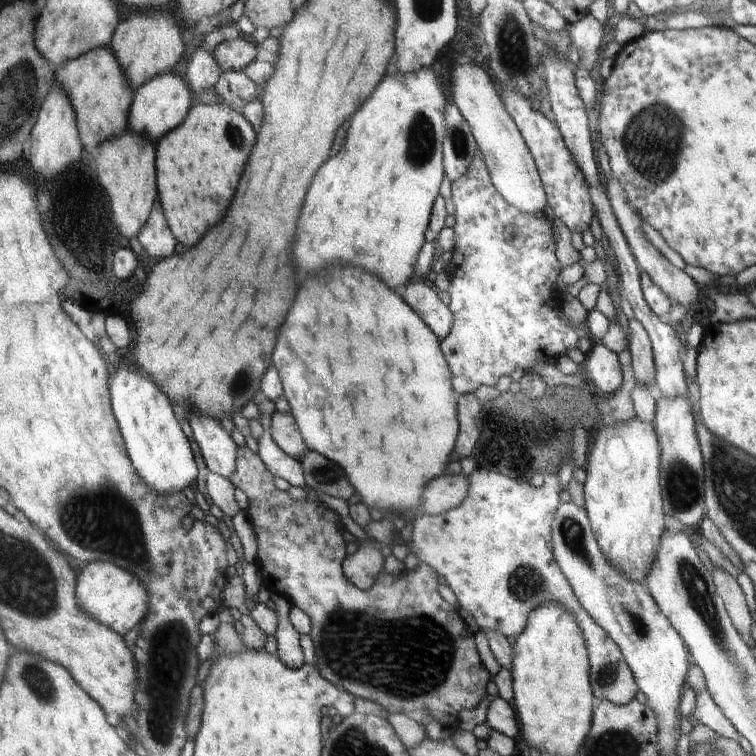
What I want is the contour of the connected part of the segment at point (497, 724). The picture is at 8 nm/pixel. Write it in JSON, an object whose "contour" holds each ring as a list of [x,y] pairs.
{"contour":[[[492,698],[482,711],[482,715],[492,729],[513,739],[521,735],[515,709],[503,698]]]}

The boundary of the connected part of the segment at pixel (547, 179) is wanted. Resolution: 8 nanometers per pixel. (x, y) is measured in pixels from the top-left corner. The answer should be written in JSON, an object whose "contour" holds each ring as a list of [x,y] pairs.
{"contour":[[[493,80],[495,88],[504,102],[504,108],[514,119],[528,150],[532,153],[546,193],[549,212],[553,216],[558,216],[566,224],[566,228],[582,232],[583,228],[586,228],[586,224],[590,224],[590,220],[592,220],[594,206],[592,206],[591,194],[588,194],[589,184],[586,174],[579,167],[575,157],[572,156],[571,149],[567,147],[559,127],[540,111],[532,110],[531,100],[528,100],[527,96],[522,96],[518,90],[502,88],[500,83]]]}

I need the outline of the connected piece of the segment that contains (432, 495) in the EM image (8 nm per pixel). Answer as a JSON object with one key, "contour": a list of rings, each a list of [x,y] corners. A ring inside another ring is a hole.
{"contour":[[[447,475],[428,483],[424,492],[424,514],[437,515],[458,508],[471,488],[469,476]]]}

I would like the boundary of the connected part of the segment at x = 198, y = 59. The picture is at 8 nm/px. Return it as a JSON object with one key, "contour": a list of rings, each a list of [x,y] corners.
{"contour":[[[200,47],[192,55],[187,68],[188,80],[192,81],[192,88],[196,94],[203,94],[206,89],[218,86],[223,75],[220,61],[216,60],[215,51]]]}

